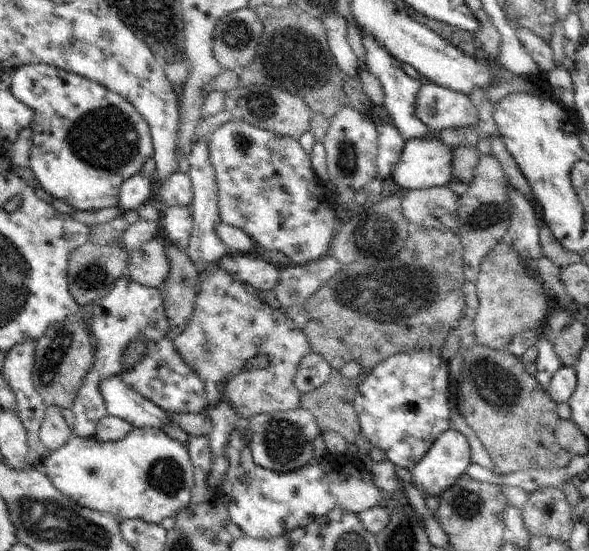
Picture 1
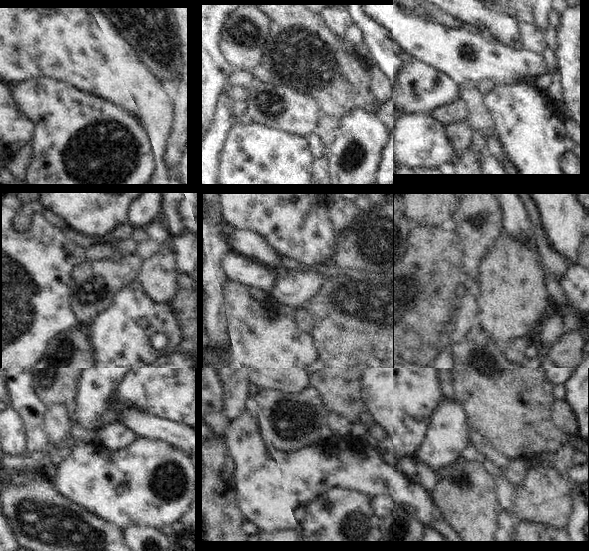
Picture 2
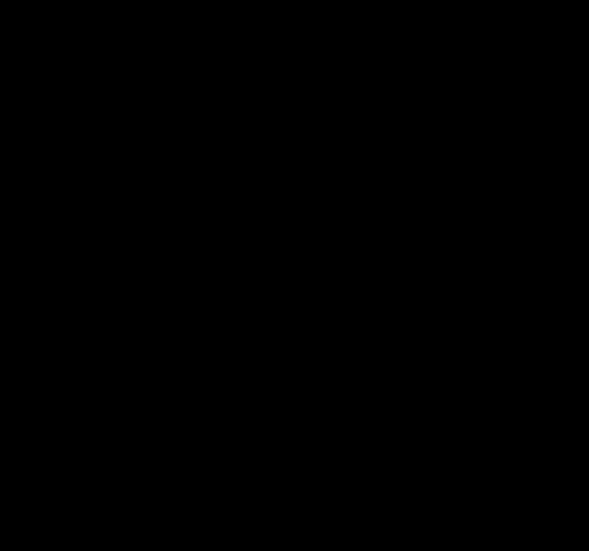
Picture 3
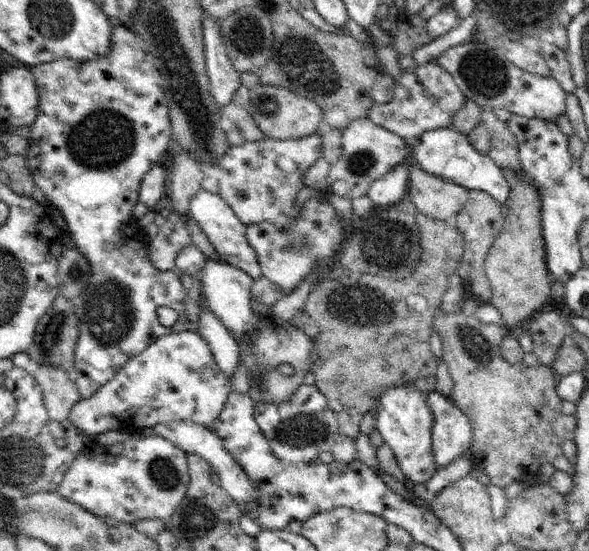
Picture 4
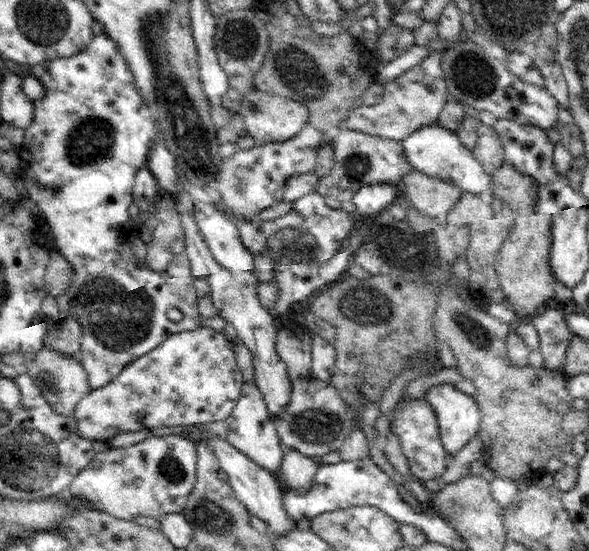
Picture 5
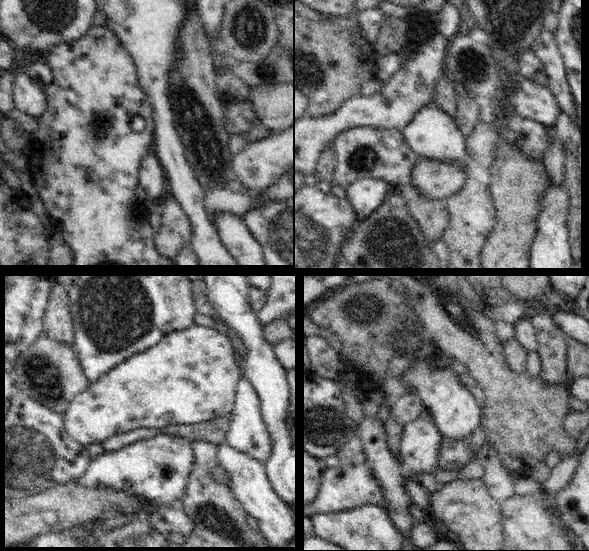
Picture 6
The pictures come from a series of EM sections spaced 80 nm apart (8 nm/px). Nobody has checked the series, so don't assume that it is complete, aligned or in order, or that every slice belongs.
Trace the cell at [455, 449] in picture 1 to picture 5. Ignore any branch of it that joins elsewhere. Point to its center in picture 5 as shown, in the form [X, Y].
[459, 417]

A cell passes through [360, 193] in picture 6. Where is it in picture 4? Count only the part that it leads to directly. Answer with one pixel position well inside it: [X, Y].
[388, 190]

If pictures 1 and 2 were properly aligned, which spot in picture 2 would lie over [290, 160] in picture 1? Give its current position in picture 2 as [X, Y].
[292, 157]

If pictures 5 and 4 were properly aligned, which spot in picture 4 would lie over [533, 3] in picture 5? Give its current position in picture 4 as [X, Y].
[542, 1]

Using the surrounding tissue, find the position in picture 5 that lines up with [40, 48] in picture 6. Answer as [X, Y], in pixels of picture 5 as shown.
[33, 61]

